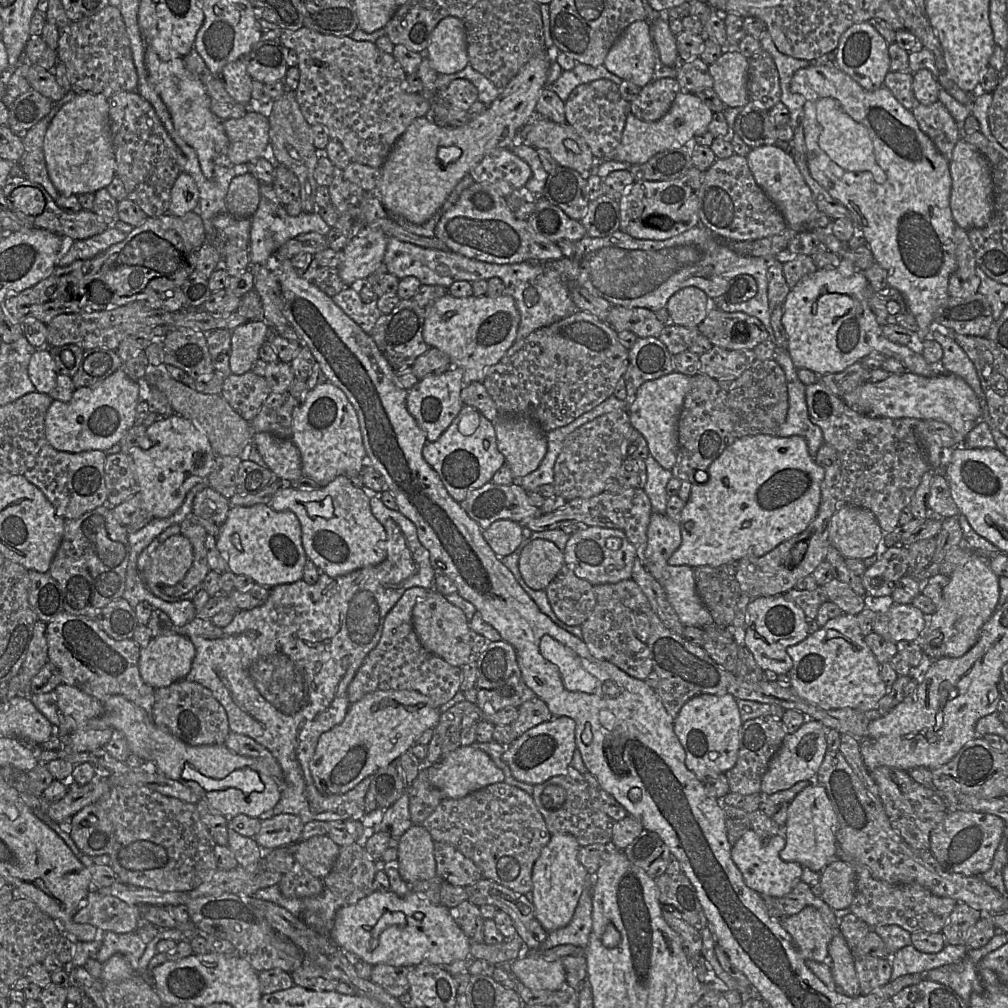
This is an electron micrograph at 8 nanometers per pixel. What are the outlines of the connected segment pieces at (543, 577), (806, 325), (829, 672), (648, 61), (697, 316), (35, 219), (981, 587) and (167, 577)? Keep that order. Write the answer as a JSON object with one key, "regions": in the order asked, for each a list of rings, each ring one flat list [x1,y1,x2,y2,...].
{"regions":[[[539,538,522,549,519,571,530,588,545,590,564,564,563,551,553,542]],[[830,227,808,231,815,233,819,241,827,246,828,251,840,257,840,264,834,269,817,269,814,273,805,276,796,286,790,289,782,304,781,322,788,337,787,350,793,365,797,369,808,369,821,377,826,374,842,372,870,353,879,352,885,357,898,360,906,371,925,377,940,375,935,373,922,354,912,351,906,345,891,342,883,336,881,326,876,321,866,299,866,290,869,283,863,271,857,269,852,261,845,258,845,243,835,237]],[[842,614,829,620,813,634,809,634,802,642,787,648,793,660,793,666,788,672,791,677,791,687,804,700,823,709,851,708,858,711,878,709,879,702,888,693,881,678,881,665,865,642,858,616]],[[638,20,630,24,609,50,603,64,606,69,643,87,654,79,654,42,651,24]],[[688,286,669,298,666,310,672,324,698,327,711,309,711,300,703,290,695,286]],[[26,177,8,178,7,183,2,187,7,201,9,201,12,191,19,186,38,189,45,202,44,209,40,214,26,215,22,212,15,214,25,223,33,223,33,226,56,233,65,240,87,239,101,234,108,228,103,219,93,211,80,210,72,214,62,211,40,184,31,182]],[[983,554,973,555,967,563,953,572,944,589,940,608,934,614,926,615,926,627,915,642,920,644,924,654,933,661,963,656,978,642,983,626,997,610,999,597,999,577,992,571,989,558]],[[182,534,169,537,150,555,143,571,143,583,159,589,183,580,193,563,193,546]]]}

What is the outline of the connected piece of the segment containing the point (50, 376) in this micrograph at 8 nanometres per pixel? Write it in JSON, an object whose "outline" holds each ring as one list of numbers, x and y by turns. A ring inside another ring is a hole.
{"outline":[[48,348,37,349,30,358,28,375,37,392,49,394,57,387,55,362]]}

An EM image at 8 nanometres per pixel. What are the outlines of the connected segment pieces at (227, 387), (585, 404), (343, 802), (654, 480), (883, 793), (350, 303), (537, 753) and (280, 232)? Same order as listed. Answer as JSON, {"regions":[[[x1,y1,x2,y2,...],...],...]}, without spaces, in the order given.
{"regions":[[[249,371,242,375,230,374,223,381,221,396,243,419,250,422,271,393,265,377]],[[577,311,515,341,501,360,486,370,482,384,502,416,528,417,548,433,568,425,614,393,629,364,628,350,610,325]],[[366,490,366,492,367,491,370,497,371,513,383,525,387,535,387,557,383,562,376,566,362,568,338,577,330,577,325,573,321,573,315,584,308,584,301,579,294,583,274,586,270,589,269,597,263,605,250,610,239,610,234,615,230,624,225,627,217,627,212,623,211,619,203,619,196,616,191,622,187,623,182,628,176,628,175,631,190,639,194,644,196,651,191,670,184,680,197,682,209,689,215,699,226,711,230,732,242,734,254,739,256,742,268,749,278,761,284,775,283,790,281,791,280,800,272,810,272,814,298,815,304,823,308,823,312,820,360,820,361,817,365,815,365,796,369,790,372,776,365,777,354,788,345,793,324,795,318,791,314,784,309,764,314,755,320,735,332,729,344,720,350,707,350,702,347,697,347,688,368,653,377,646,381,638,383,624,387,613,393,608,407,589,415,586,423,587,427,590,435,589,436,575,430,562,430,553,420,543,415,524,398,510,394,511,387,508,380,498,376,496,376,492,373,490]],[[651,455,644,461,647,469,647,481,643,489,650,499,652,512,666,514,669,498,666,486,674,476,670,470,664,469]],[[880,766,869,771,876,782,880,800,889,818,892,828,915,850,930,850,930,834,948,814,942,796,932,788,924,787,914,781,906,771,888,766]],[[345,287,341,292,332,297,334,303,350,317,359,327,370,335,377,320,382,315,377,298,372,302,364,303,359,293,352,287]],[[554,716,552,720,540,723,517,737,502,755,512,775,519,781,532,785,540,784,551,777,563,774,571,765,576,746,576,722,568,716]],[[260,183,260,201,255,213,251,216,251,233,249,239,250,266,254,264,266,265,269,257,288,240,308,232,318,232,327,236,331,228,315,212,301,212,297,216,290,216,285,206,278,200,272,185]]]}

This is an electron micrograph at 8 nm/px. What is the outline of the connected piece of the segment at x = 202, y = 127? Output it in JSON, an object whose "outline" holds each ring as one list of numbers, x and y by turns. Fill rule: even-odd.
{"outline":[[145,46,145,66,149,81,166,105,175,130,196,151,204,176,212,178,216,164,233,166,227,158,229,142,222,125,224,120,211,111,205,86,186,69,183,58,162,61,151,48]]}

